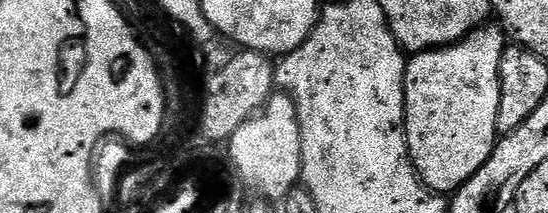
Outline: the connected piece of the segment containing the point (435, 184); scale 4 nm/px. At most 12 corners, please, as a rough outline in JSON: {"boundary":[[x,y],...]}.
{"boundary":[[489,22],[405,66],[422,184],[491,158],[507,37]]}

